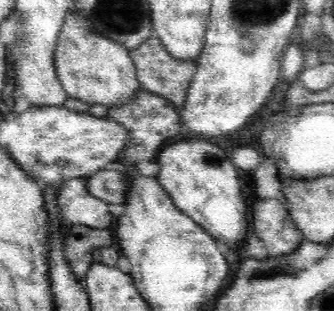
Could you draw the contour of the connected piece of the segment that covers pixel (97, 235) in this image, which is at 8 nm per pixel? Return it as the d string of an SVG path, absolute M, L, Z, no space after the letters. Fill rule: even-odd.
M74 225L66 241L65 257L69 259L76 276L84 283L89 267L93 265L93 252L99 248L112 248L114 234L107 229L95 229L86 225Z

